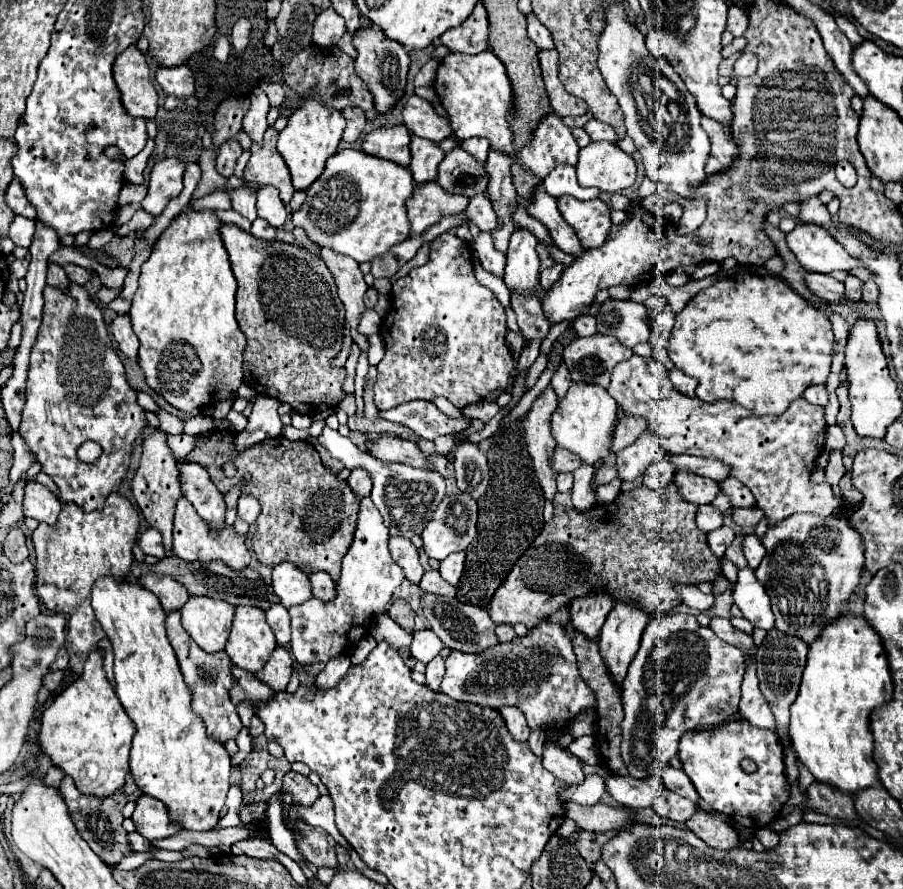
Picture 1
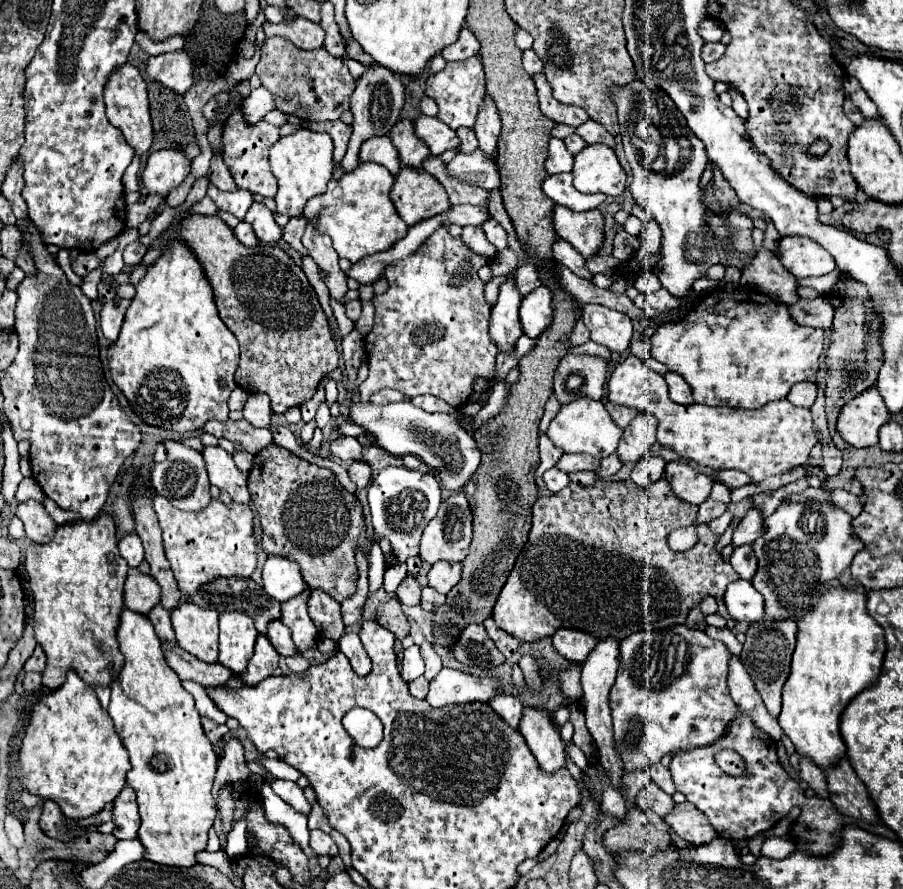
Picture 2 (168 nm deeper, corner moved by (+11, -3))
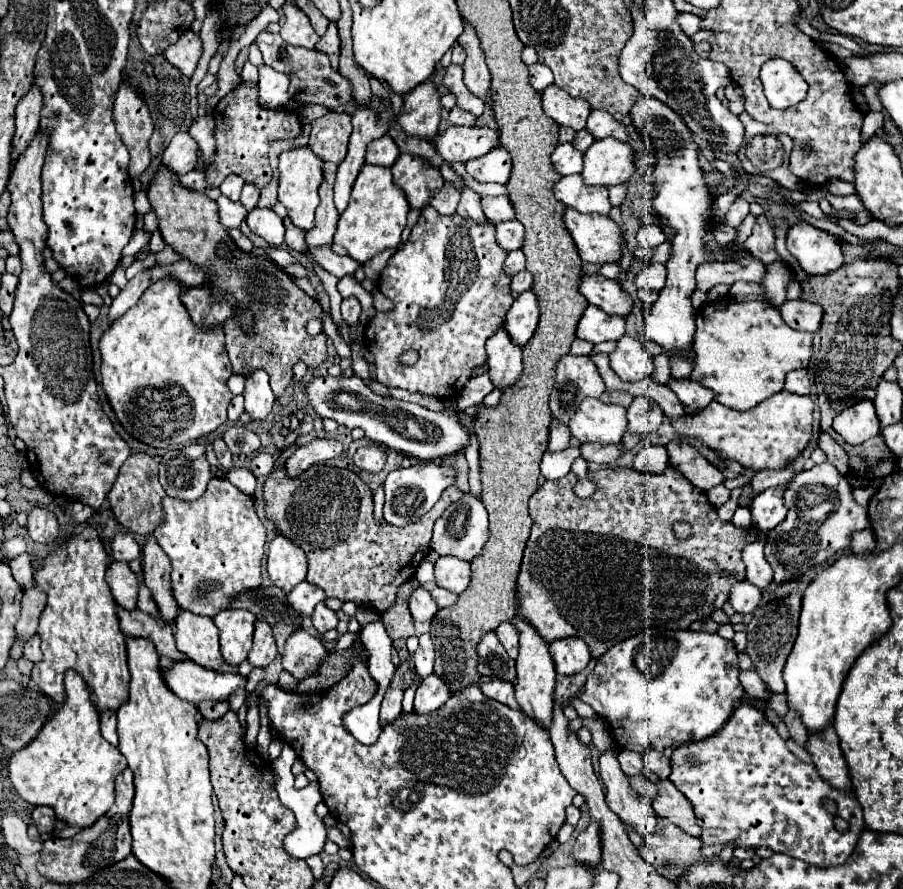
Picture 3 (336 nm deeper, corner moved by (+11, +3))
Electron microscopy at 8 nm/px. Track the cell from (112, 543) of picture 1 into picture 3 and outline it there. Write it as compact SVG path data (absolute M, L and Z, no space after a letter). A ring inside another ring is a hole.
M88 526L78 536L68 538L56 550L52 550L52 554L46 556L42 570L38 570L38 574L34 578L36 586L42 592L46 592L48 606L42 612L40 626L38 626L44 658L34 664L32 680L38 684L38 688L46 696L50 696L54 702L62 704L64 702L64 672L76 670L88 684L90 698L92 698L98 714L102 714L106 710L116 712L128 700L128 682L130 682L130 672L126 666L126 638L120 632L118 616L116 616L116 602L104 580L108 564L110 564L108 554L98 536L98 530Z

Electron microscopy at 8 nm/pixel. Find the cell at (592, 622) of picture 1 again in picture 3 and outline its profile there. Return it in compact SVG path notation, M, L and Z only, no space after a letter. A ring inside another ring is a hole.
M562 638L550 644L550 654L556 664L556 672L562 676L578 674L590 662L590 652L580 638Z

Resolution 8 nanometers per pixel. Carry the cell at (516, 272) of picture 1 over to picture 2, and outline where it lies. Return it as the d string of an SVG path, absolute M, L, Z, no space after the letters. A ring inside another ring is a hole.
M510 272L506 274L506 280L500 286L498 302L494 304L492 318L490 318L490 338L496 342L500 350L512 350L514 342L522 334L520 318L518 318L520 302L522 296L516 288L514 272Z

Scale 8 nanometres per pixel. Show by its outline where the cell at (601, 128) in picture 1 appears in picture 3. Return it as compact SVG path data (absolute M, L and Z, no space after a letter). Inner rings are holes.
M592 110L588 116L588 124L586 130L596 138L616 138L616 140L626 140L628 142L628 132L626 126L622 122L618 122L616 118L612 118L612 114L608 114L606 110Z

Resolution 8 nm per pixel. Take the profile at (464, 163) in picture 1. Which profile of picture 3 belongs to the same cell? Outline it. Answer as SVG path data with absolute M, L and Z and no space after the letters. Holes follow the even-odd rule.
M500 146L480 158L468 160L466 170L478 182L506 184L510 180L510 172L512 172L512 158L510 158L508 150L504 150Z

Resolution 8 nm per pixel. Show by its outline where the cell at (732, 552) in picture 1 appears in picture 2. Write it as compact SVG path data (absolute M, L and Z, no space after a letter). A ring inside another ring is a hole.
M752 508L746 514L746 518L742 518L740 524L732 532L734 548L742 546L742 544L748 544L748 542L754 542L760 536L760 532L762 532L762 516L756 508Z

